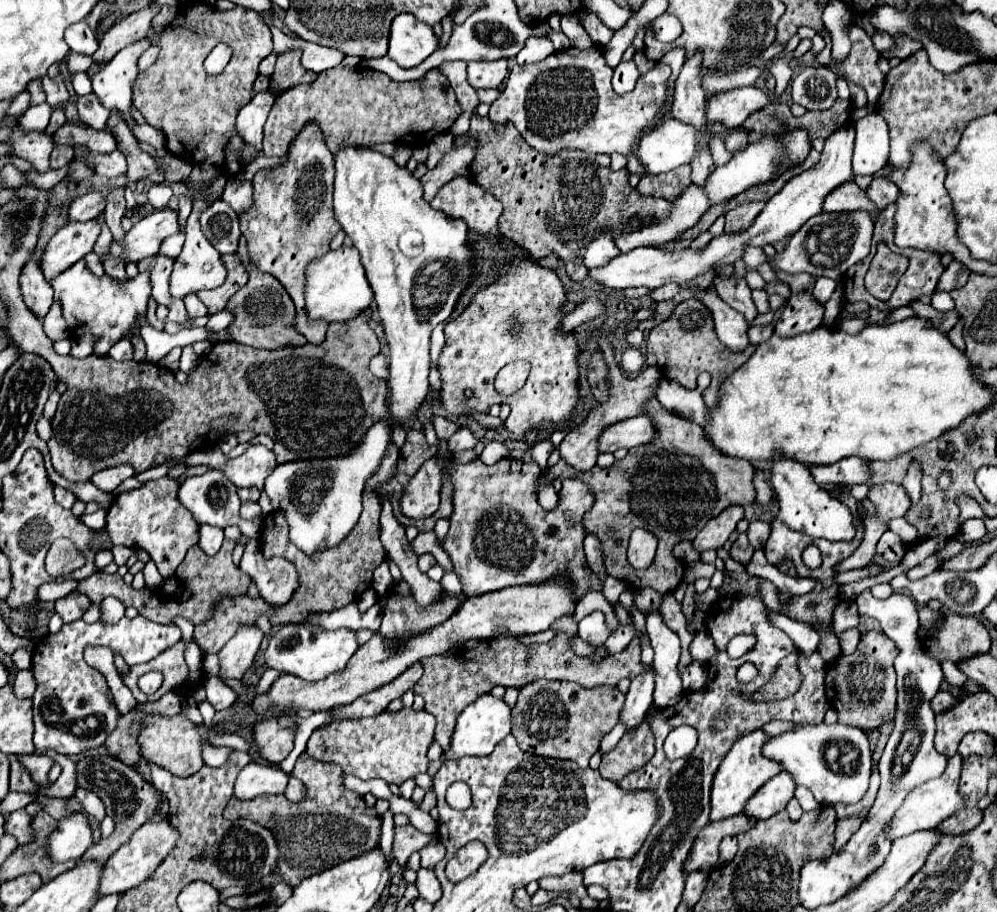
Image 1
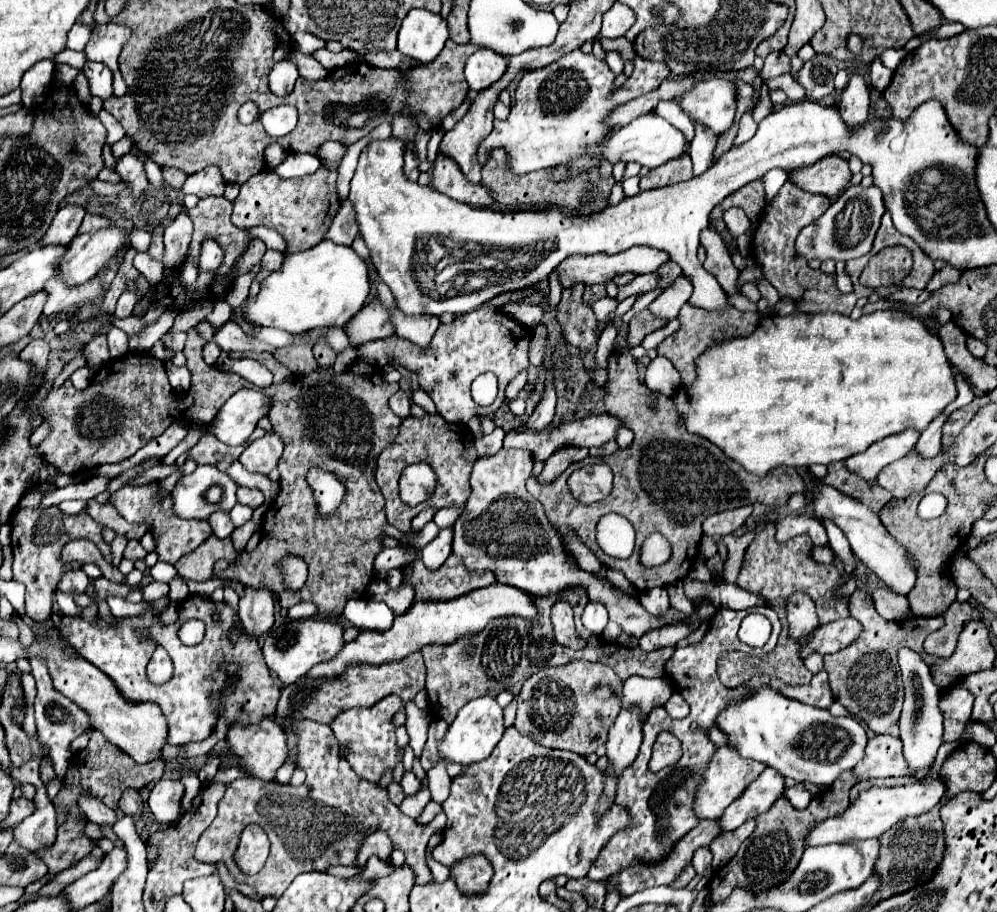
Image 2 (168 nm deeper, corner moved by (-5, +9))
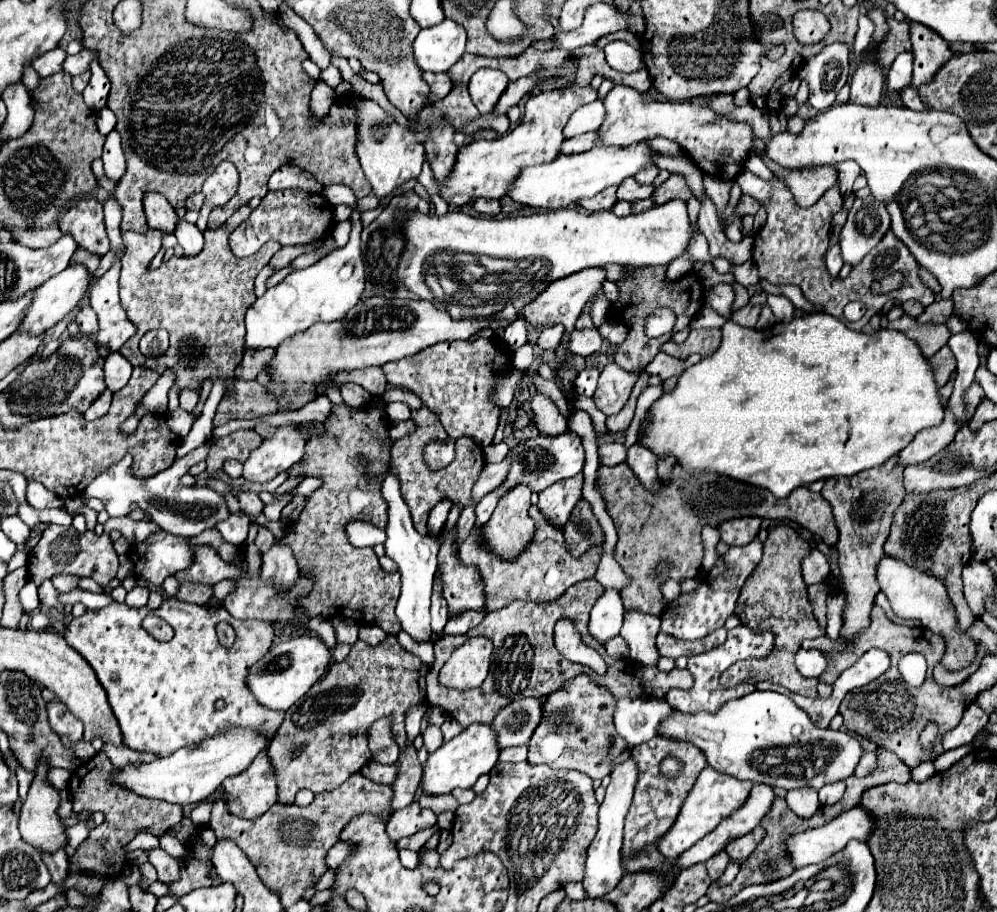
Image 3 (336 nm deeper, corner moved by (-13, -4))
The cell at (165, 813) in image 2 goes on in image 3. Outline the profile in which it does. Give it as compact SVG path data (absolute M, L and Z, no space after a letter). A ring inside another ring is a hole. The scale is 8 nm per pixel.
M200 803L200 805L192 811L192 815L190 815L192 823L198 825L198 827L208 825L208 821L210 821L210 807L212 807L212 803Z

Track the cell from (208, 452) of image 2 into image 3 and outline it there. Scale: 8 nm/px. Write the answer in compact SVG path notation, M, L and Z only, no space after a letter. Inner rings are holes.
M236 431L226 437L216 437L206 457L208 471L218 471L226 459L236 459L244 463L248 459L248 453L260 443L262 437L256 431Z

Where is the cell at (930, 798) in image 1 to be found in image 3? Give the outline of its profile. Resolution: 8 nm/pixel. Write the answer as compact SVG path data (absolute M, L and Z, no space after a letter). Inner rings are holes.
M852 807L852 809L844 811L844 813L840 813L836 819L832 819L826 825L820 825L820 827L814 827L814 829L790 835L786 839L786 855L788 855L790 863L796 869L812 865L812 863L820 863L826 857L830 857L830 855L838 853L840 849L844 849L850 839L868 841L868 835L872 833L872 827L874 827L874 819L868 815L868 811L864 811L862 807Z

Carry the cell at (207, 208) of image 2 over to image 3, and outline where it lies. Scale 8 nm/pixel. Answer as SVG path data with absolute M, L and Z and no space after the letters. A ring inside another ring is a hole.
M248 205L240 207L222 227L204 231L204 249L196 257L172 257L154 271L150 271L150 261L162 247L164 233L151 228L144 235L132 231L122 233L126 253L122 257L120 301L128 319L136 325L136 335L122 345L120 353L134 367L144 365L160 375L172 369L176 373L174 385L178 393L186 389L202 391L206 379L224 379L224 395L234 393L234 369L244 355L244 315L256 301L254 277L280 249L280 243L266 243L256 255L246 259L232 255L228 235L236 225L248 219L250 213L252 209ZM150 329L166 329L170 333L166 357L146 359L138 353L138 341Z

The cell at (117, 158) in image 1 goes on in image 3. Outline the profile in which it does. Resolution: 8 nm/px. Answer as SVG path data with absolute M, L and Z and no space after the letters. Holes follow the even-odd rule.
M146 193L144 213L146 213L148 225L152 229L158 229L162 233L174 233L176 223L178 223L176 211L160 193Z

